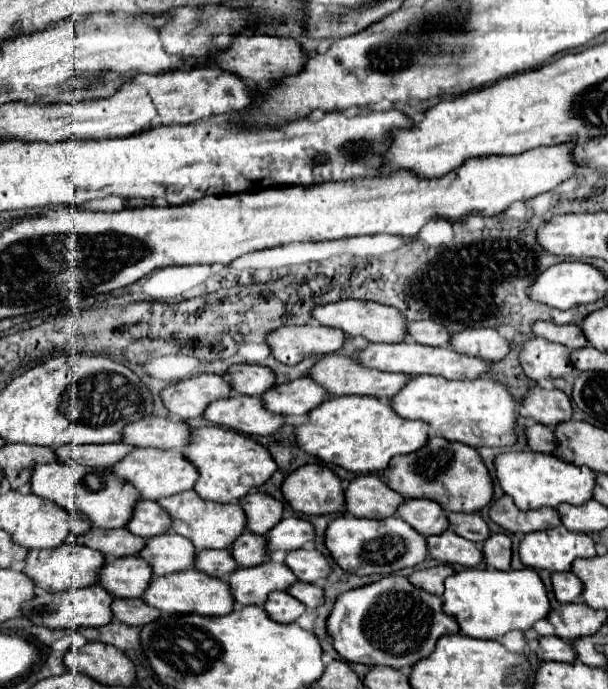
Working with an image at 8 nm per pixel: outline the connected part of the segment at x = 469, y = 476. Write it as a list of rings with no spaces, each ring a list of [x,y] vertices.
[[[430,435],[426,445],[420,447],[416,453],[406,453],[394,457],[390,465],[382,473],[388,487],[398,491],[402,497],[424,497],[438,501],[438,505],[450,511],[464,511],[474,513],[480,511],[492,499],[492,479],[488,475],[486,465],[482,463],[476,449],[464,443],[452,443],[442,437]]]

